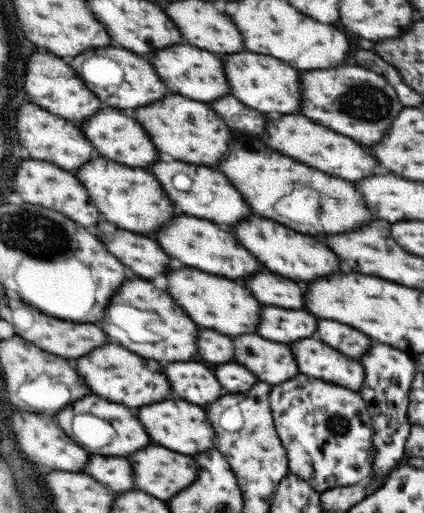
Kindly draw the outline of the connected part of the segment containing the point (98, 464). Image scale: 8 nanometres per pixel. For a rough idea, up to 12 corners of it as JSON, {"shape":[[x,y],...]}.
{"shape":[[89,456],[83,474],[113,492],[133,488],[125,458]]}

